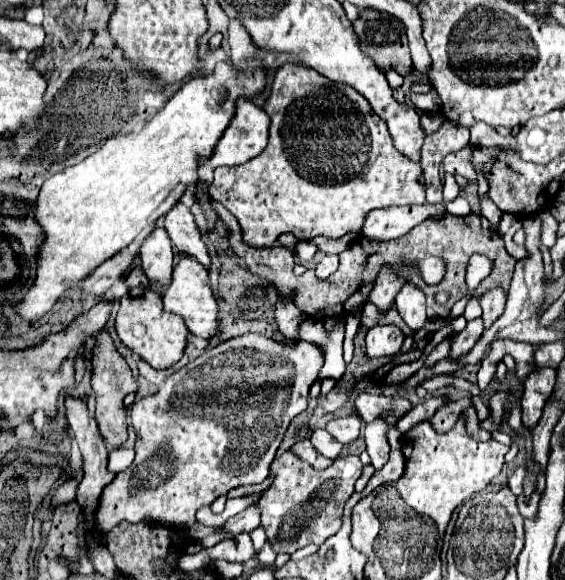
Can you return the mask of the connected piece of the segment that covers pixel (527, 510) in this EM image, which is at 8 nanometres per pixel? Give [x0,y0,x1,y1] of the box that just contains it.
[519,492,541,518]

